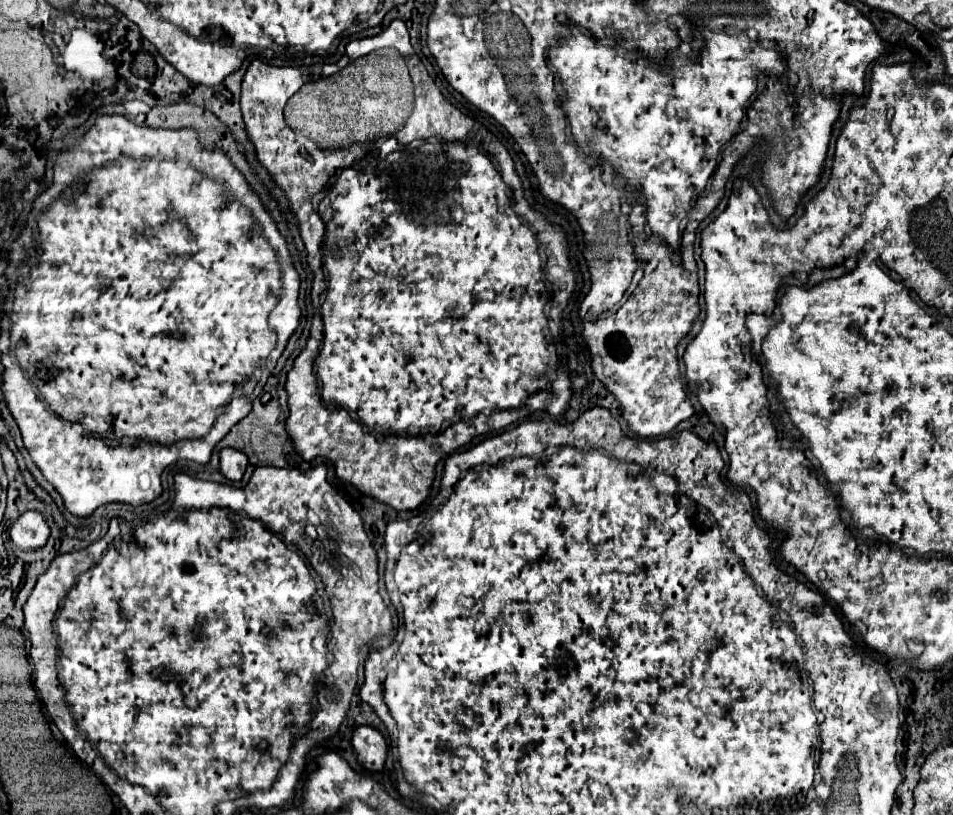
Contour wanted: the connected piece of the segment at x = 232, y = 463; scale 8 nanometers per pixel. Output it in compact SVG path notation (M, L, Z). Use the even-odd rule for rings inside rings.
M223 449L221 451L221 473L229 481L241 481L247 469L247 455L237 449Z

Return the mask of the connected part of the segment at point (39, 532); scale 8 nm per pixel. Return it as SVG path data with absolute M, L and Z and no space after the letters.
M27 511L13 523L9 535L11 535L11 541L21 551L35 551L35 549L45 547L47 537L49 537L49 527L41 513Z

